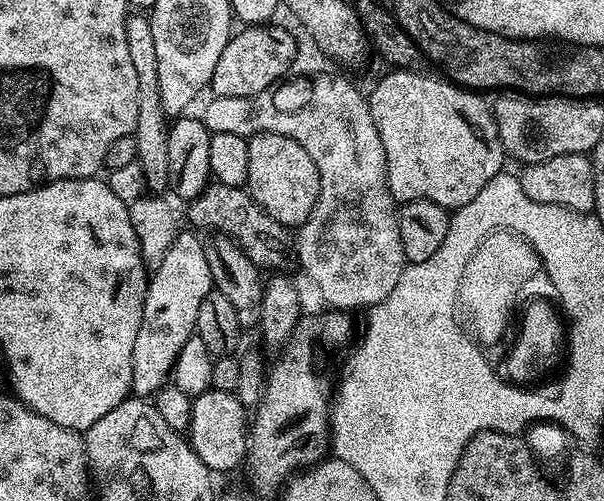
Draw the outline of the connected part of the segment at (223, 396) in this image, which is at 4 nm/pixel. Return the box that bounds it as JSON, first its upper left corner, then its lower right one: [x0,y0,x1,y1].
[185,389,249,473]

